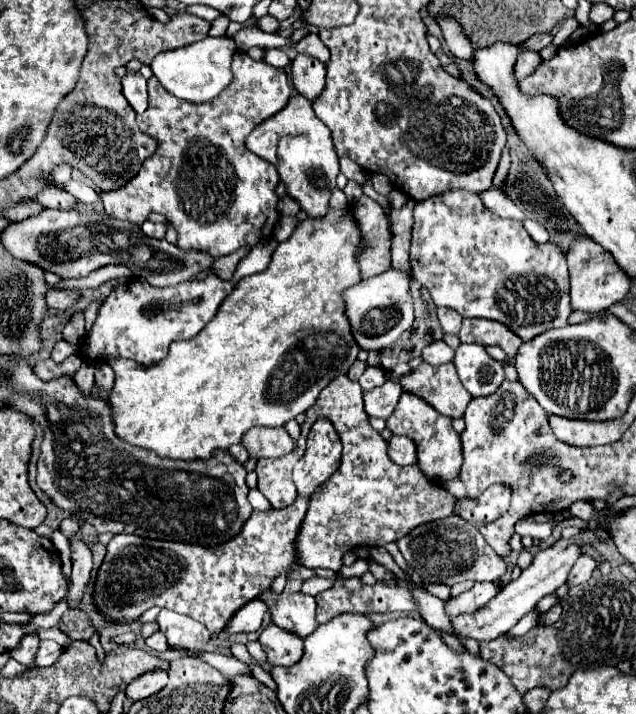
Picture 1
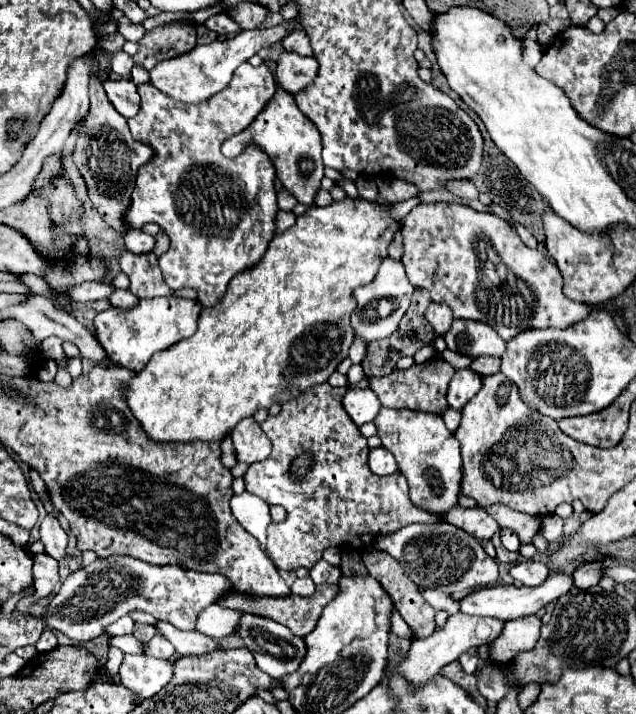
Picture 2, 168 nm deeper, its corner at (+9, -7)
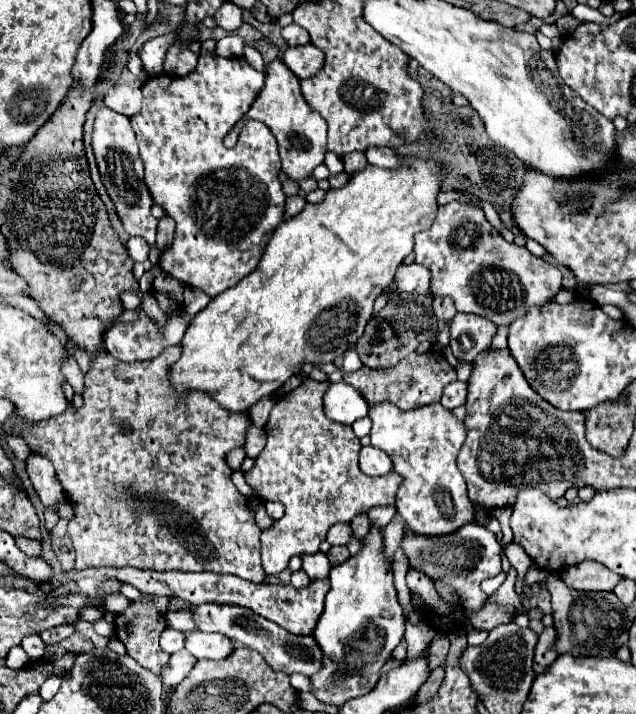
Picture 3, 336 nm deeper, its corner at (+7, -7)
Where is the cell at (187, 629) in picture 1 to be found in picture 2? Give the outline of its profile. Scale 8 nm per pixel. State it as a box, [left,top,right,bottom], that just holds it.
[153,621,217,655]

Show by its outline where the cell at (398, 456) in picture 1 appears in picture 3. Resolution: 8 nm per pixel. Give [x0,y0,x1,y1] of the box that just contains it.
[359,447,391,475]

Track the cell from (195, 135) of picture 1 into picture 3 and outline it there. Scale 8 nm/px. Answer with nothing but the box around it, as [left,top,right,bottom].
[131,55,285,297]

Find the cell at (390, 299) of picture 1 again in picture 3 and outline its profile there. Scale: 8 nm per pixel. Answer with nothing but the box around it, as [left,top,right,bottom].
[395,265,431,293]

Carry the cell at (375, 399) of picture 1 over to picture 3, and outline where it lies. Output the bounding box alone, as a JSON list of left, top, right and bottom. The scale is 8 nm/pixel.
[323,383,369,425]

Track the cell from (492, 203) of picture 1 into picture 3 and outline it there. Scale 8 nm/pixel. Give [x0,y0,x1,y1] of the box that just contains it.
[365,145,399,167]

